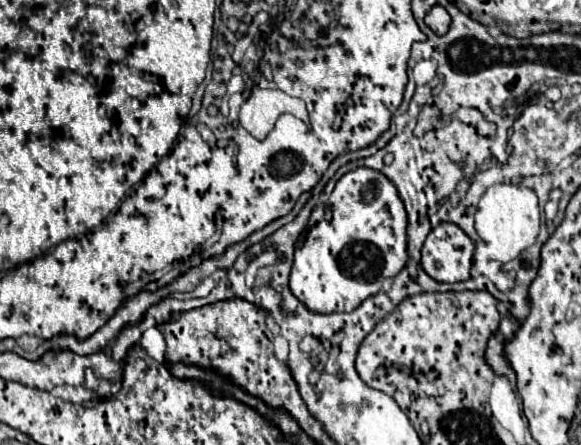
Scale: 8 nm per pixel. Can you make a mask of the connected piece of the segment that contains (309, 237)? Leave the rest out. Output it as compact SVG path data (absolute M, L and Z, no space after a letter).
M355 168L347 172L335 186L327 204L311 212L309 224L295 244L295 262L291 268L289 286L293 296L311 312L353 312L363 300L375 296L385 278L399 274L407 262L407 214L397 188L377 170Z

